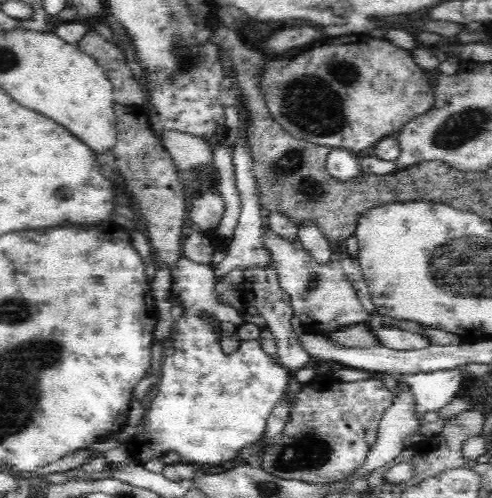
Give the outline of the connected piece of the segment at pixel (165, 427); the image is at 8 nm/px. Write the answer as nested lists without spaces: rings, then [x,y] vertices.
[[[183,256],[176,266],[178,270],[171,272],[172,295],[176,305],[183,306],[184,310],[183,315],[174,325],[171,335],[174,354],[161,360],[162,378],[160,378],[160,386],[157,386],[158,395],[146,409],[144,418],[141,420],[139,436],[136,438],[140,443],[148,442],[142,444],[142,452],[146,448],[148,453],[144,458],[140,458],[140,451],[132,450],[131,457],[136,463],[143,463],[148,460],[160,460],[170,452],[178,452],[186,462],[220,464],[231,459],[244,444],[254,442],[262,434],[261,430],[266,419],[286,394],[287,384],[292,378],[285,367],[263,350],[259,340],[241,340],[236,351],[225,354],[214,327],[204,319],[204,316],[212,316],[219,323],[225,321],[238,325],[243,322],[241,313],[238,313],[236,308],[219,301],[214,291],[216,278],[210,264],[196,262]]]

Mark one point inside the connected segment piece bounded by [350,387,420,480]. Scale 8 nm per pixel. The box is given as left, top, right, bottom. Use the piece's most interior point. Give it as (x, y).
(399, 421)

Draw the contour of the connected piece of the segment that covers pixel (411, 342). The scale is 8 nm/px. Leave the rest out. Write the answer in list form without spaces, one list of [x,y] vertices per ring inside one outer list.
[[[374,318],[368,323],[368,329],[376,342],[393,349],[417,349],[428,345],[428,339],[424,335],[402,329],[392,323],[382,323]]]

